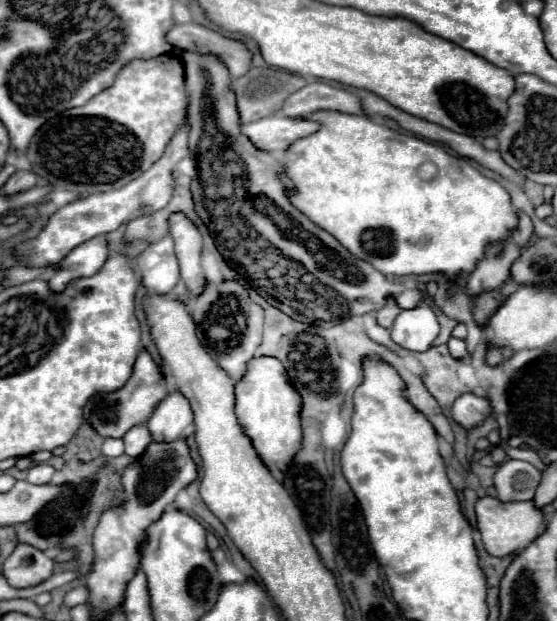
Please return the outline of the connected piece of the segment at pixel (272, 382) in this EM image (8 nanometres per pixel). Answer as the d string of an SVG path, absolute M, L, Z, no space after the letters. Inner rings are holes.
M259 356L247 362L245 376L235 384L237 396L237 416L245 434L253 440L255 450L267 466L277 466L279 470L287 470L293 454L301 448L301 394L291 386L291 378L285 366L273 356Z

